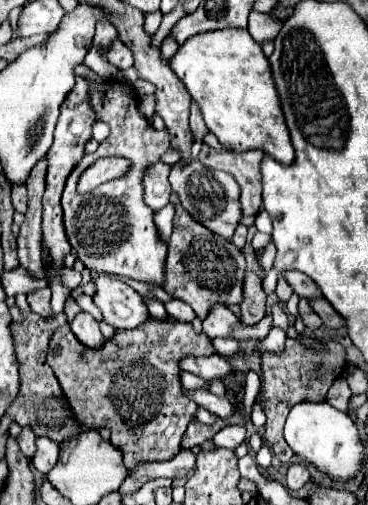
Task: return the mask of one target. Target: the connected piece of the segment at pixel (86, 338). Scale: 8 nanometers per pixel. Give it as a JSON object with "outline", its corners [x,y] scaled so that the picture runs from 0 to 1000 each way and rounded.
{"outline":[[[215,618],[193,638],[193,653],[220,673],[220,681],[236,681],[242,689],[264,689],[285,677],[264,634],[242,618]]]}

